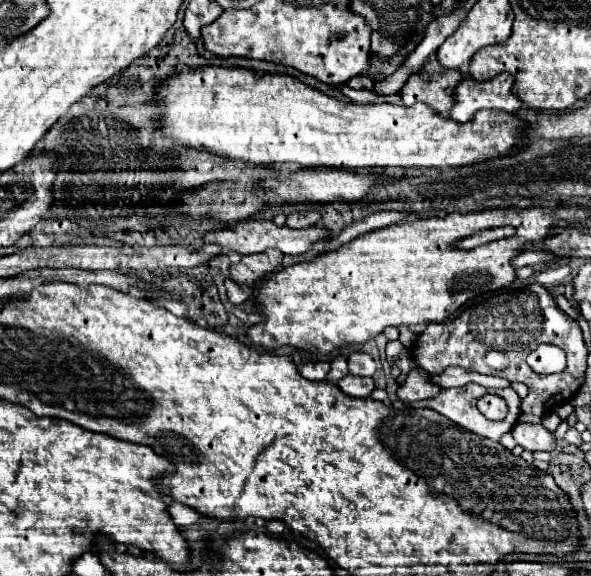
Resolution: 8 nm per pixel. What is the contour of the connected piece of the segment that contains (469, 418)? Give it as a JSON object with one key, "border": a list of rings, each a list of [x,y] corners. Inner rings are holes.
{"border":[[[466,384],[466,386],[460,386],[460,388],[450,388],[450,390],[442,390],[436,398],[426,398],[424,402],[414,402],[412,408],[432,408],[436,412],[440,412],[442,416],[446,416],[448,420],[452,420],[454,424],[478,434],[478,436],[484,436],[484,438],[490,438],[490,440],[500,440],[506,432],[510,432],[516,422],[518,422],[518,404],[520,404],[520,398],[518,394],[512,390],[512,388],[484,388],[484,386],[478,386],[478,384]],[[484,394],[496,394],[496,396],[504,396],[504,400],[508,402],[508,416],[504,420],[488,420],[484,414],[480,414],[476,402],[484,396]]]}

